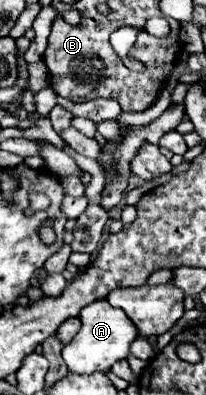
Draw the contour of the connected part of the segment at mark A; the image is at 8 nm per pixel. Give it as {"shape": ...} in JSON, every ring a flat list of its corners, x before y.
{"shape":[[101,299,101,301,85,305,81,309,79,319,81,319,79,333,73,337,69,345,63,347,63,359,71,373,89,375,95,371,109,371,115,361,129,357,129,345,135,341,139,331,133,325,133,321,129,321,123,309,115,309,105,299]]}

